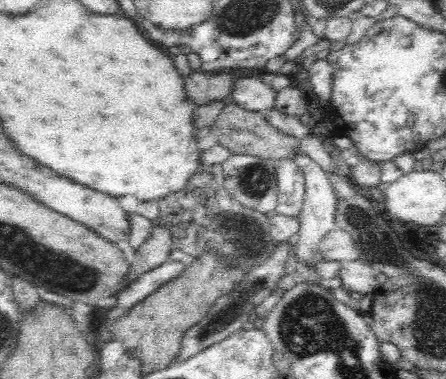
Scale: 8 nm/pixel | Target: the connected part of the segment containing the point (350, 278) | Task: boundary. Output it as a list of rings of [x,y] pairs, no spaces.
[[[348,260],[340,263],[339,278],[348,293],[374,294],[380,286],[376,281],[378,274],[368,264],[364,264],[359,260]]]

